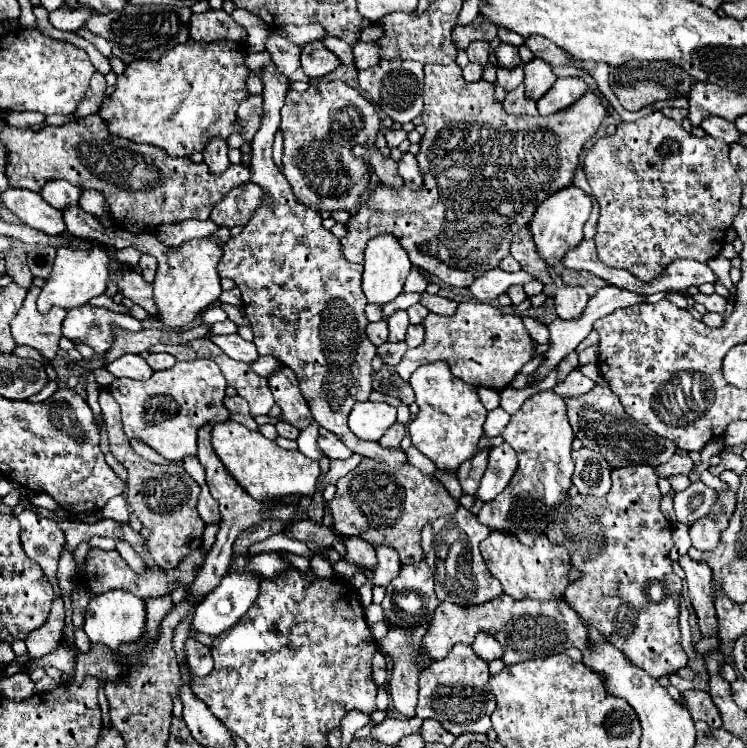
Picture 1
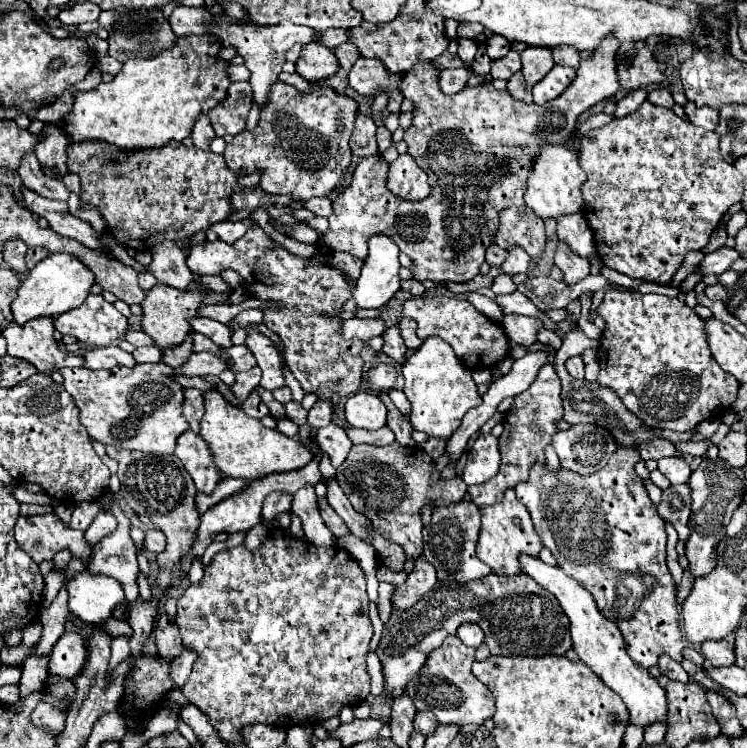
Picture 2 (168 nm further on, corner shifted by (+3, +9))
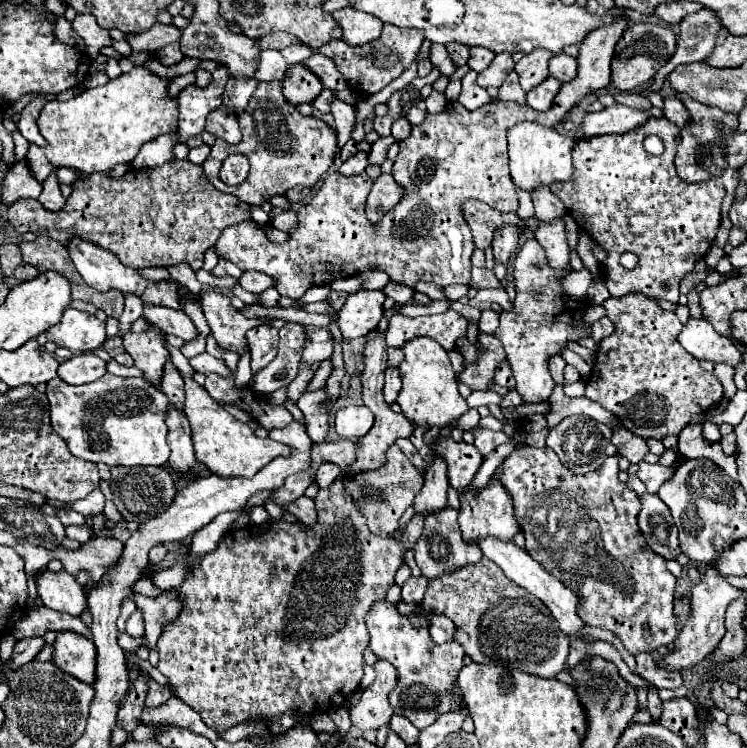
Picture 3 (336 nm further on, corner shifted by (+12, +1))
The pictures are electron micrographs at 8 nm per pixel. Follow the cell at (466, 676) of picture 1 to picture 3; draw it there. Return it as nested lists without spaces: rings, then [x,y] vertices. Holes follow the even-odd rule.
[[[378,601],[372,605],[372,611],[366,619],[366,627],[370,635],[370,649],[374,651],[374,655],[392,663],[398,671],[398,683],[388,695],[396,715],[404,715],[412,721],[416,729],[422,731],[428,725],[432,725],[442,713],[452,709],[450,689],[452,681],[462,669],[464,657],[464,649],[460,647],[460,643],[432,643],[432,637],[428,635],[426,627],[412,627],[410,619],[400,615],[396,607],[388,601]]]

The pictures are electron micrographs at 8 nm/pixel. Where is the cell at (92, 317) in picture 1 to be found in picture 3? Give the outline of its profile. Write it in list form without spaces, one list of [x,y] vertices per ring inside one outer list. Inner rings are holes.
[[[66,309],[60,323],[46,331],[46,337],[58,347],[66,347],[74,353],[86,353],[102,347],[106,331],[104,323],[94,315],[82,313],[78,309]]]

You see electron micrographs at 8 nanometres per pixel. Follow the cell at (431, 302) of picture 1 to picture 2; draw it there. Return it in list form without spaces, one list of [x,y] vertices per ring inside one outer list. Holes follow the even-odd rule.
[[[411,279],[411,281],[401,281],[401,289],[407,291],[407,293],[411,293],[413,297],[423,297],[423,295],[425,295],[423,283],[421,283],[421,281],[415,281],[415,279]]]

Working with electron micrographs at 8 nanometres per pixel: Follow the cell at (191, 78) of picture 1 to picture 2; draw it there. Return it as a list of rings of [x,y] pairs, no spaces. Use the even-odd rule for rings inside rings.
[[[189,35],[185,39],[177,39],[171,49],[165,49],[151,59],[131,59],[123,63],[123,69],[113,77],[111,83],[101,83],[95,91],[75,93],[75,105],[71,113],[63,117],[65,131],[73,137],[73,141],[101,139],[107,143],[115,143],[121,149],[165,147],[173,139],[183,141],[191,135],[197,115],[207,113],[227,95],[227,87],[231,85],[227,73],[229,61],[217,57],[221,49],[223,47],[219,39],[209,39],[209,35]]]

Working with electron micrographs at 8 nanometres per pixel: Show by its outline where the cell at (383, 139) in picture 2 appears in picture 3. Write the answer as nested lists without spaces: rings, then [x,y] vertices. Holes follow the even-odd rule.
[[[358,151],[354,157],[350,157],[348,161],[344,161],[338,171],[340,171],[342,175],[348,175],[348,177],[350,177],[350,175],[358,175],[358,173],[362,173],[362,171],[366,169],[366,165],[368,165],[368,163],[366,163],[366,157],[368,157],[368,155],[366,155],[364,151]]]

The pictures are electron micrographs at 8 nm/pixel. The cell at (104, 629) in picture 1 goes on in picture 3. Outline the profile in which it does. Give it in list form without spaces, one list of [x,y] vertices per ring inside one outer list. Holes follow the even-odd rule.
[[[42,569],[40,573],[34,575],[34,581],[36,581],[38,597],[46,607],[54,611],[70,613],[74,617],[78,617],[82,611],[88,609],[88,601],[82,585],[78,585],[76,579],[64,569],[56,573]]]

